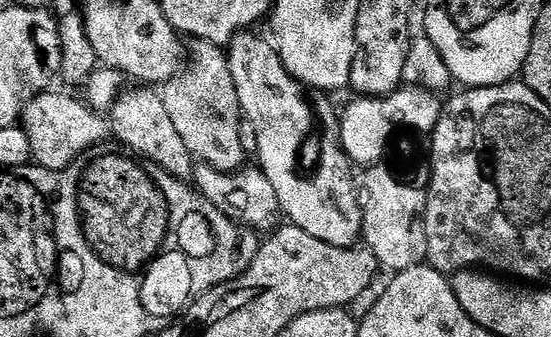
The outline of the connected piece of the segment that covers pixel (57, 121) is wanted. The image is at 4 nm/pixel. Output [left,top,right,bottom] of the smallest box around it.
[20,90,108,171]

